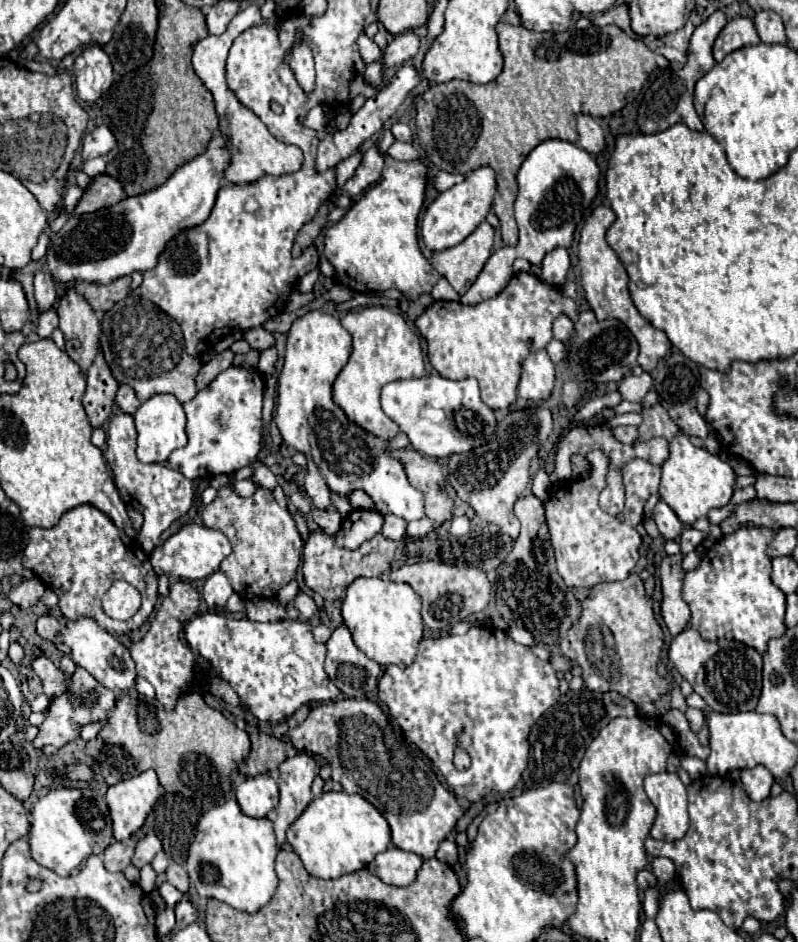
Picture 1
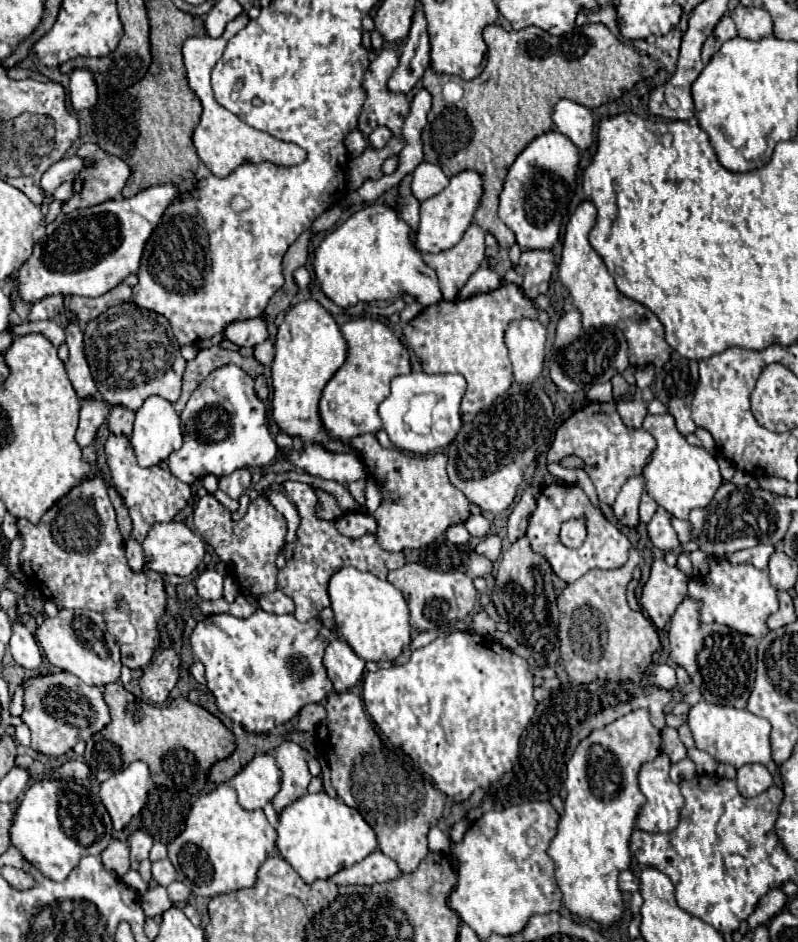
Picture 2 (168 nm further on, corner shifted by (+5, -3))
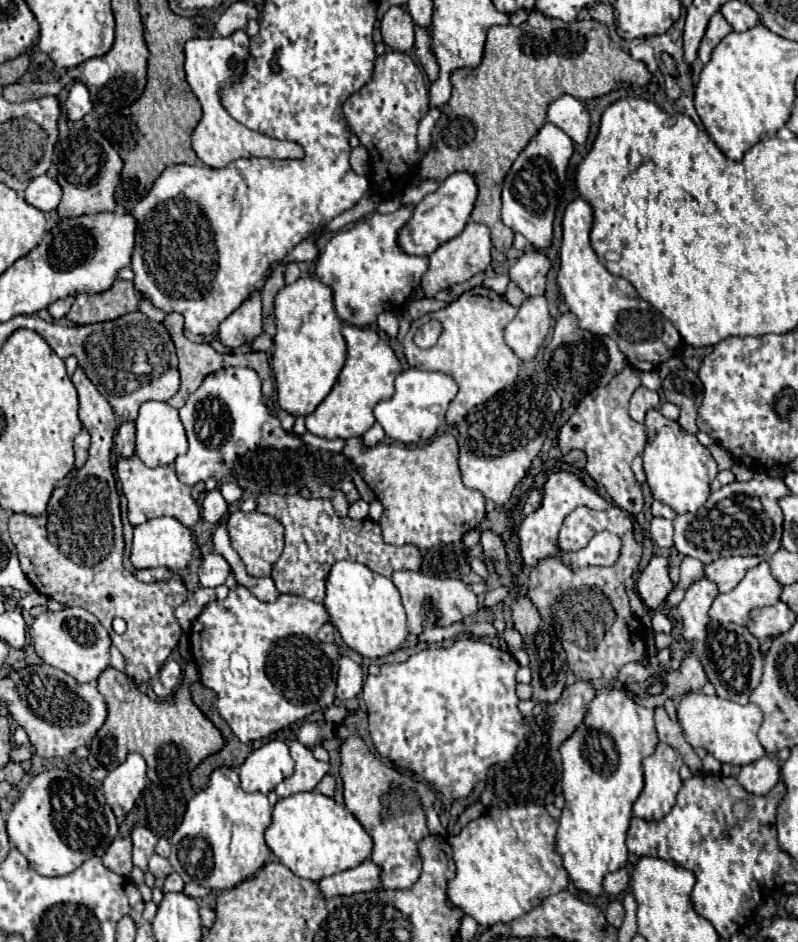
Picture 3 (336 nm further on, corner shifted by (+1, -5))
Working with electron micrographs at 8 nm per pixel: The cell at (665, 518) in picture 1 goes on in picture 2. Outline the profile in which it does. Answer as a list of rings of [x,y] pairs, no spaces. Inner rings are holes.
[[[658,509],[652,517],[652,521],[648,523],[648,537],[654,543],[654,547],[662,549],[662,551],[670,551],[670,549],[678,549],[680,541],[678,535],[668,519],[668,513]]]

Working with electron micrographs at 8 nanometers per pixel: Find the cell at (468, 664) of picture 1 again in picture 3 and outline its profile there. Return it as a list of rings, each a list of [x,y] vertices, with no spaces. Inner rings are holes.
[[[456,641],[452,647],[440,647],[440,649],[424,649],[420,653],[414,653],[412,657],[408,657],[408,661],[404,663],[394,663],[394,665],[382,665],[380,667],[380,675],[368,675],[364,681],[364,703],[368,707],[368,729],[370,729],[370,737],[372,743],[378,751],[378,755],[386,755],[396,767],[406,767],[414,773],[418,773],[420,777],[424,777],[438,793],[442,793],[444,799],[466,799],[470,795],[470,791],[476,787],[478,781],[486,779],[486,773],[492,765],[510,761],[518,743],[524,739],[526,735],[526,717],[520,713],[518,709],[518,695],[516,695],[516,673],[518,673],[520,665],[516,663],[516,659],[512,657],[510,651],[502,651],[498,647],[492,647],[488,643],[482,641]]]

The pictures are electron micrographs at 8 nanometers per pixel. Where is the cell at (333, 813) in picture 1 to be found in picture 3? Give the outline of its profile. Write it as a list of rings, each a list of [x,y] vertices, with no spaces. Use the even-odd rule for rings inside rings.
[[[308,791],[278,799],[272,811],[272,825],[266,831],[266,843],[272,853],[298,877],[320,881],[334,873],[358,867],[372,853],[372,837],[360,821],[336,805],[332,797]]]

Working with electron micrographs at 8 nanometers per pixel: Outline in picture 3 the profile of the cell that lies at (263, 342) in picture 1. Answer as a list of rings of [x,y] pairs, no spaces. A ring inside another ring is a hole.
[[[254,295],[254,299],[248,299],[222,321],[222,327],[218,331],[220,341],[226,347],[240,347],[240,345],[252,345],[260,335],[264,333],[264,321],[262,321],[262,305],[260,295]]]

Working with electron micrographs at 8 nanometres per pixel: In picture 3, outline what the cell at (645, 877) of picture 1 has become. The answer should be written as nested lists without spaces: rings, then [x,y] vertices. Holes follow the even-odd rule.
[[[618,869],[614,873],[608,873],[604,879],[604,891],[608,895],[618,895],[622,891],[626,891],[630,885],[630,873],[626,869]]]

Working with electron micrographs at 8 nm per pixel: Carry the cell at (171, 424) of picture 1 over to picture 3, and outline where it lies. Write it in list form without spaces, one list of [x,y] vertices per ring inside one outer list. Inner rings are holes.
[[[146,401],[140,407],[136,423],[136,455],[142,459],[146,467],[170,465],[180,453],[186,453],[188,441],[184,433],[184,425],[178,417],[178,411],[164,401]]]

